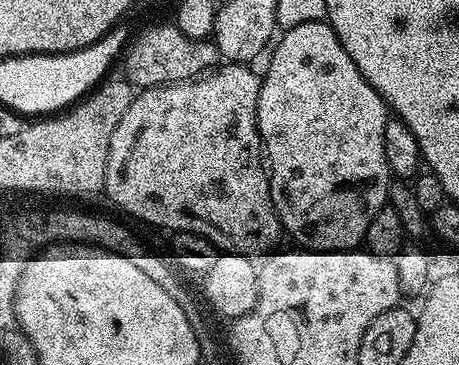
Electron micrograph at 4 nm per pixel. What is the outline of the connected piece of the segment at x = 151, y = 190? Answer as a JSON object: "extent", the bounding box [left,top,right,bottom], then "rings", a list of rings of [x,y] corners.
{"extent":[105,64,280,255],"rings":[[[222,64],[217,68],[188,82],[170,82],[166,86],[147,86],[135,93],[130,101],[128,112],[116,124],[116,132],[112,132],[112,144],[108,148],[108,164],[106,165],[105,197],[110,197],[120,209],[150,226],[163,226],[166,232],[191,230],[193,234],[204,236],[213,242],[222,252],[257,255],[257,250],[266,252],[280,235],[278,213],[274,210],[274,201],[270,195],[270,175],[264,165],[264,143],[258,132],[258,87],[259,75],[250,71],[246,64]]]}

